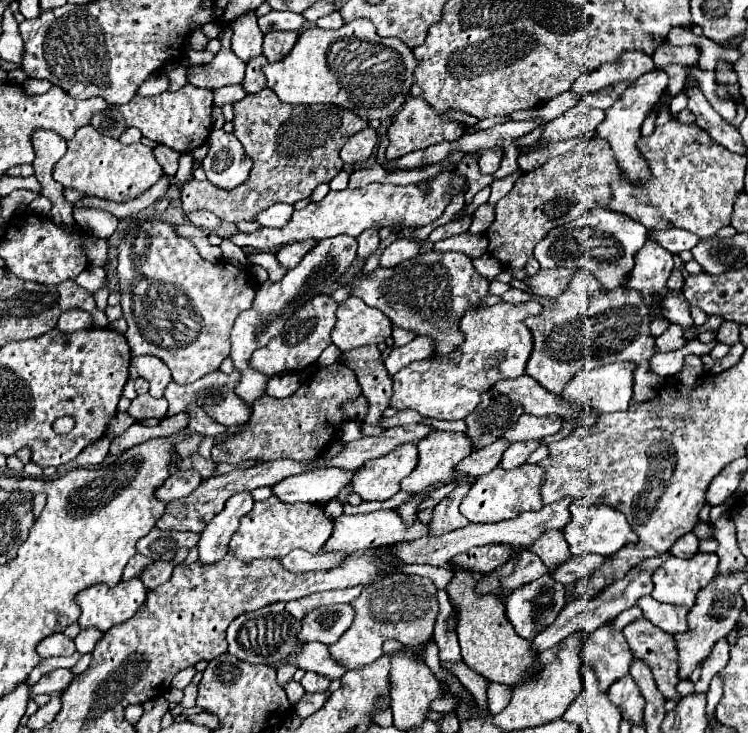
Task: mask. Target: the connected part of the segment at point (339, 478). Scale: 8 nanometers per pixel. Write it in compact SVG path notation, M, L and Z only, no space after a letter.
M341 467L305 471L273 485L273 495L285 503L329 503L351 483L355 473L357 469L345 471Z

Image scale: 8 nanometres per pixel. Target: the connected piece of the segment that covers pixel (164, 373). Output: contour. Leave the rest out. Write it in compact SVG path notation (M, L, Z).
M153 355L133 357L133 367L137 369L137 373L141 377L145 377L149 381L149 395L151 397L163 397L165 387L171 381L169 367L165 367L165 363Z

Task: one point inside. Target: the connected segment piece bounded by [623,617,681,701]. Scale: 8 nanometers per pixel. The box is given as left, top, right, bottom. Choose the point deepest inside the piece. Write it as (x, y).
(647, 642)

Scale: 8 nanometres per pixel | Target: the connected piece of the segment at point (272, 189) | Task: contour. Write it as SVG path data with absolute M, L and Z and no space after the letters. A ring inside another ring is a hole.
M271 89L247 95L233 103L233 109L233 133L253 161L249 179L235 189L213 189L209 181L197 181L191 175L181 187L185 215L193 211L211 211L229 223L255 221L261 211L275 203L295 205L301 199L309 199L317 185L329 183L343 169L339 151L349 137L369 127L367 121L341 107L285 105Z

